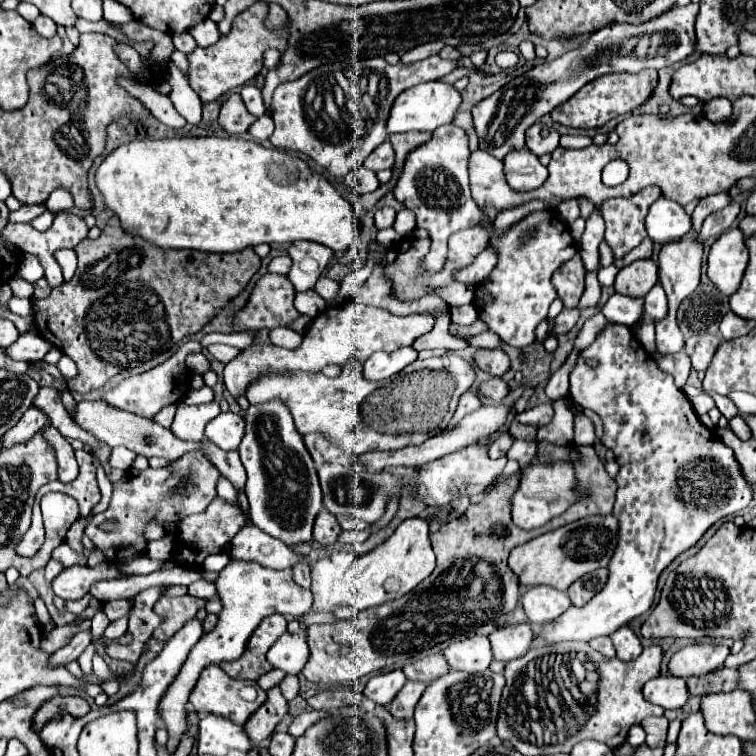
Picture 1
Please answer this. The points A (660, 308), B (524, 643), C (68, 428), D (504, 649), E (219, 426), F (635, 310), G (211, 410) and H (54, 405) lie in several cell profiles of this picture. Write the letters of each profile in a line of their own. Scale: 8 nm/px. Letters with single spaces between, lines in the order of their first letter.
A
B D
C H
E
F
G

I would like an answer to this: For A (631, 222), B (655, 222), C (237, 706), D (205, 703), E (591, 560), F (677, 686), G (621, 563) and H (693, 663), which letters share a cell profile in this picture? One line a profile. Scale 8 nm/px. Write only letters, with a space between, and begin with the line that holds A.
A
B
C D
E
F
G
H

